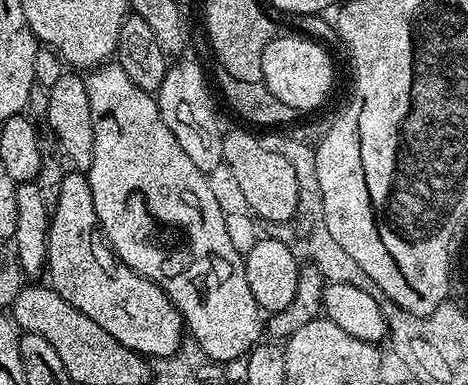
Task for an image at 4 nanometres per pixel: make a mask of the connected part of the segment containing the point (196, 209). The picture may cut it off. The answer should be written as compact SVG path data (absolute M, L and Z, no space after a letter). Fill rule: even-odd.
M106 63L88 70L85 86L87 87L87 99L91 99L91 123L95 131L95 159L87 171L87 176L91 183L91 199L95 199L95 215L101 225L101 232L105 234L105 240L109 243L109 248L117 254L123 264L134 269L140 277L154 281L169 296L171 303L175 303L175 307L181 313L181 319L188 336L197 343L210 362L213 360L213 363L220 363L244 358L249 350L262 340L263 310L255 303L255 295L251 295L251 287L247 287L244 256L239 251L235 251L235 247L231 244L231 238L227 236L225 213L220 209L215 196L211 195L208 176L201 173L199 167L195 167L195 163L191 163L191 159L187 159L183 147L179 147L179 139L175 139L171 127L167 127L167 123L163 123L163 115L157 106L156 96L142 87L137 87L119 64ZM161 225L165 228L165 238L162 241L160 235L157 234Z

